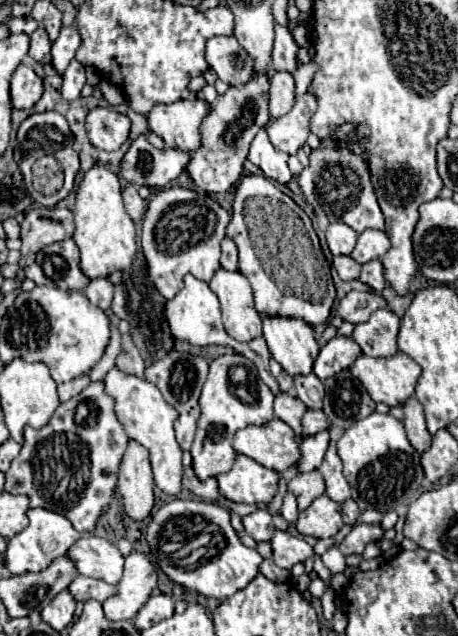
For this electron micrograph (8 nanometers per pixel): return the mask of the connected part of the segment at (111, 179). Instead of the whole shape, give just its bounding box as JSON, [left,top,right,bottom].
[74,166,136,278]

